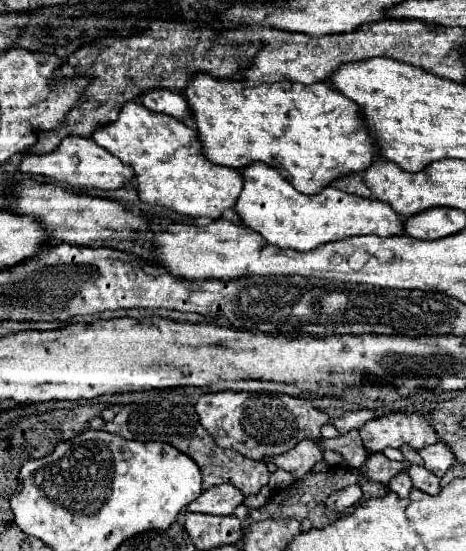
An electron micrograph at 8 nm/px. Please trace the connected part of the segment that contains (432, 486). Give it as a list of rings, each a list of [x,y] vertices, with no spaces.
[[[410,465],[408,475],[410,475],[412,483],[414,483],[414,489],[420,489],[420,491],[430,493],[430,495],[436,495],[440,491],[440,479],[434,477],[434,473],[430,473],[426,467]]]

